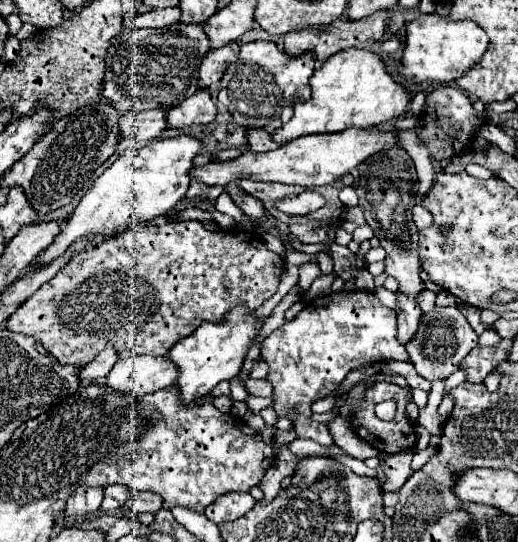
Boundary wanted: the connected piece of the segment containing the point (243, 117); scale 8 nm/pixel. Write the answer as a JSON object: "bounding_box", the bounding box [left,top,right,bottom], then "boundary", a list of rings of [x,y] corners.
{"bounding_box":[218,41,316,129],"boundary":[[[252,41],[244,43],[238,61],[230,63],[222,77],[222,87],[218,93],[220,103],[232,113],[234,123],[256,129],[280,119],[284,107],[292,107],[296,101],[310,99],[310,77],[314,73],[316,59],[314,53],[306,51],[298,57],[290,57],[274,41]]]}

